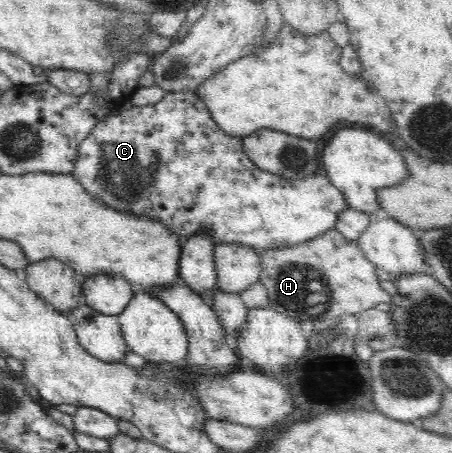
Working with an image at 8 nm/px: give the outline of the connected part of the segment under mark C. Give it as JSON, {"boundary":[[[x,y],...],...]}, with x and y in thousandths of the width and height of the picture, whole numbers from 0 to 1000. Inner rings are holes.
{"boundary":[[[396,201],[369,203],[350,227],[336,232],[292,234],[285,243],[263,245],[261,252],[239,256],[204,285],[199,298],[177,316],[173,325],[173,342],[166,351],[166,366],[157,384],[190,415],[199,428],[252,457],[252,461],[283,466],[303,477],[327,477],[341,490],[354,486],[358,494],[367,494],[385,514],[403,523],[403,534],[425,514],[442,508],[460,508],[469,517],[469,525],[480,539],[527,536],[542,543],[560,545],[569,552],[611,550],[624,543],[646,543],[686,528],[704,523],[741,506],[743,483],[761,461],[770,461],[772,453],[761,435],[728,391],[715,391],[708,384],[681,386],[673,395],[628,395],[624,389],[577,375],[540,340],[535,331],[538,302],[504,298],[491,289],[487,280],[471,267],[460,234],[442,219],[434,203]]]}

